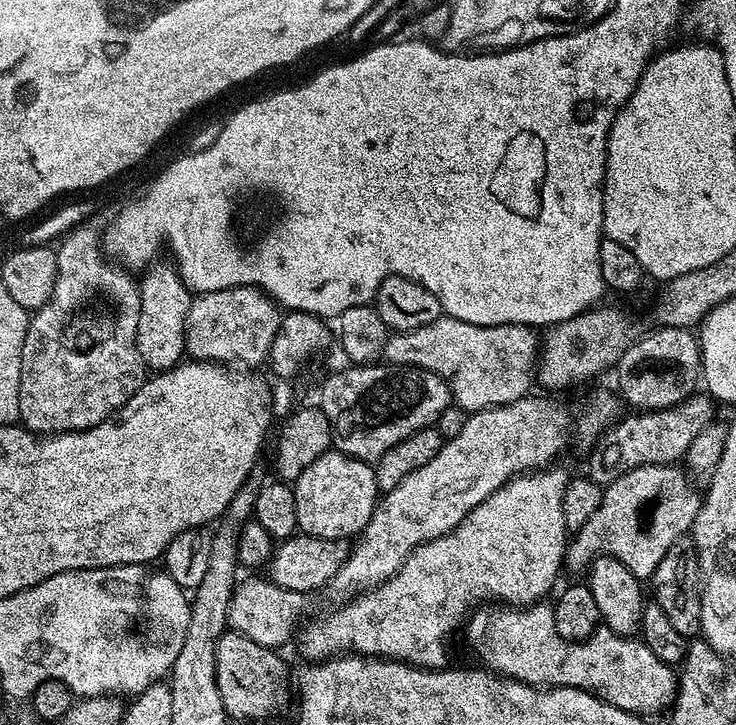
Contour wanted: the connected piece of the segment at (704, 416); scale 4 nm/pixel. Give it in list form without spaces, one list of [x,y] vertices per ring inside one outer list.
[[[707,394],[683,400],[671,408],[646,410],[642,412],[642,416],[617,419],[595,441],[597,444],[593,446],[592,453],[588,456],[587,479],[601,486],[607,486],[616,481],[620,469],[627,470],[647,464],[672,464],[679,461],[690,446],[690,442],[694,442],[698,430],[713,423],[715,416],[712,415],[717,408],[712,397]]]

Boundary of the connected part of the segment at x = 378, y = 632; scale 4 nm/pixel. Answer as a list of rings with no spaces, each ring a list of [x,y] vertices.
[[[547,466],[539,471],[528,471],[521,475],[513,476],[512,479],[490,494],[480,505],[478,505],[452,532],[446,533],[442,537],[436,537],[432,541],[426,541],[418,545],[413,552],[405,558],[404,564],[397,572],[386,581],[382,581],[375,587],[371,587],[359,594],[353,595],[347,601],[345,608],[336,608],[329,616],[324,616],[320,621],[312,620],[308,625],[301,627],[295,633],[294,644],[300,647],[300,652],[305,656],[305,661],[319,662],[327,660],[333,656],[341,654],[355,654],[357,656],[375,656],[385,660],[399,660],[401,664],[412,664],[415,668],[427,668],[429,670],[440,670],[445,667],[448,660],[448,639],[452,636],[452,631],[456,627],[465,623],[466,617],[481,602],[503,602],[508,606],[527,606],[543,601],[544,596],[556,584],[556,579],[560,576],[560,567],[563,569],[568,555],[570,543],[570,529],[566,526],[564,517],[564,495],[568,489],[570,473],[564,468],[554,468]]]

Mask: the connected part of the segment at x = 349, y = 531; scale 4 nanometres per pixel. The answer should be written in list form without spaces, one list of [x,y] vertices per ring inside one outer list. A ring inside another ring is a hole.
[[[329,450],[298,474],[292,493],[298,510],[296,527],[303,535],[323,540],[356,538],[370,522],[378,503],[376,469],[369,461]]]

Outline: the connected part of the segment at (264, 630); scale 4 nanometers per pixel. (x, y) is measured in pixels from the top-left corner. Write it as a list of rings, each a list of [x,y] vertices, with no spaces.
[[[265,577],[246,581],[243,579],[233,589],[231,602],[228,604],[227,625],[259,645],[280,648],[284,642],[291,641],[299,625],[298,620],[306,608],[306,600],[308,598],[305,593],[286,591]]]

